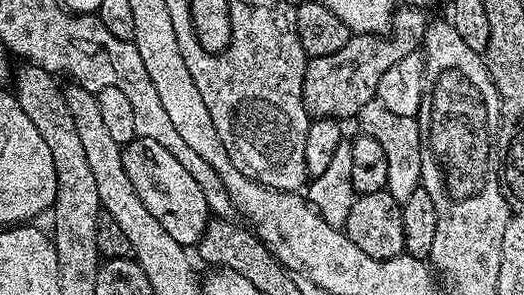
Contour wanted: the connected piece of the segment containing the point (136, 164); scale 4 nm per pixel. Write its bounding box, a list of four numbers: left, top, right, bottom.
[122,137,212,247]

